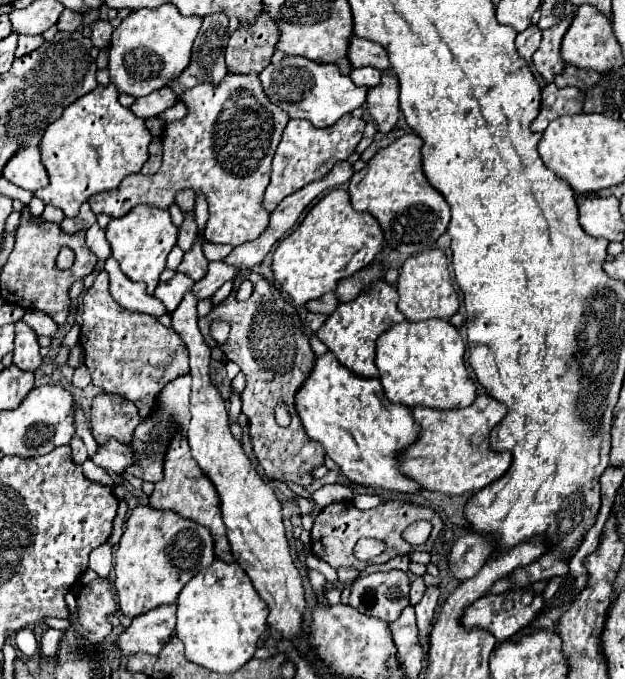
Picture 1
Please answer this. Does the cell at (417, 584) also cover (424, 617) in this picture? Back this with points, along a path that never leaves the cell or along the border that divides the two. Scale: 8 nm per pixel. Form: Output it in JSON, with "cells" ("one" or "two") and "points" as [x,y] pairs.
{"cells":"two","points":[[414,606],[420,602],[420,599],[424,594],[425,588],[427,587]]}

